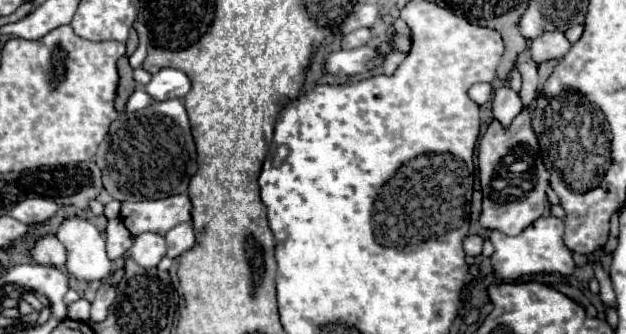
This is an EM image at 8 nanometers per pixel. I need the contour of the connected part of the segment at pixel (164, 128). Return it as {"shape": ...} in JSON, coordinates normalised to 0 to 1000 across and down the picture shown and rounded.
{"shape":[[[265,299],[243,305],[220,335],[195,335],[188,359],[179,365],[166,425],[157,437],[153,491],[163,509],[166,563],[182,599],[252,599],[278,581],[294,581],[300,569],[304,533],[313,521],[313,443],[294,311],[288,299]]]}

